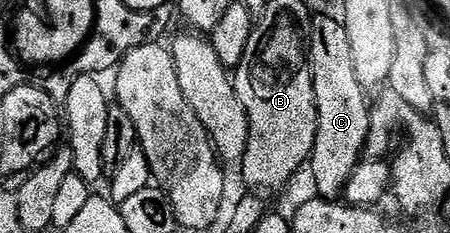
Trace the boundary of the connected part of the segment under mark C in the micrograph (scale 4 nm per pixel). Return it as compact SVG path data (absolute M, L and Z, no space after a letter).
M317 17L313 23L313 32L309 35L309 62L313 68L313 90L315 91L315 99L317 100L317 138L315 139L315 147L312 155L309 156L307 162L308 172L313 172L313 185L317 188L316 196L321 199L337 199L344 194L345 184L351 179L351 175L355 171L355 167L360 165L363 160L361 152L365 149L365 140L368 142L371 137L371 101L368 101L367 90L364 85L359 83L359 75L355 75L355 59L351 55L351 39L347 39L347 31L344 24L340 20L337 21L333 17Z

